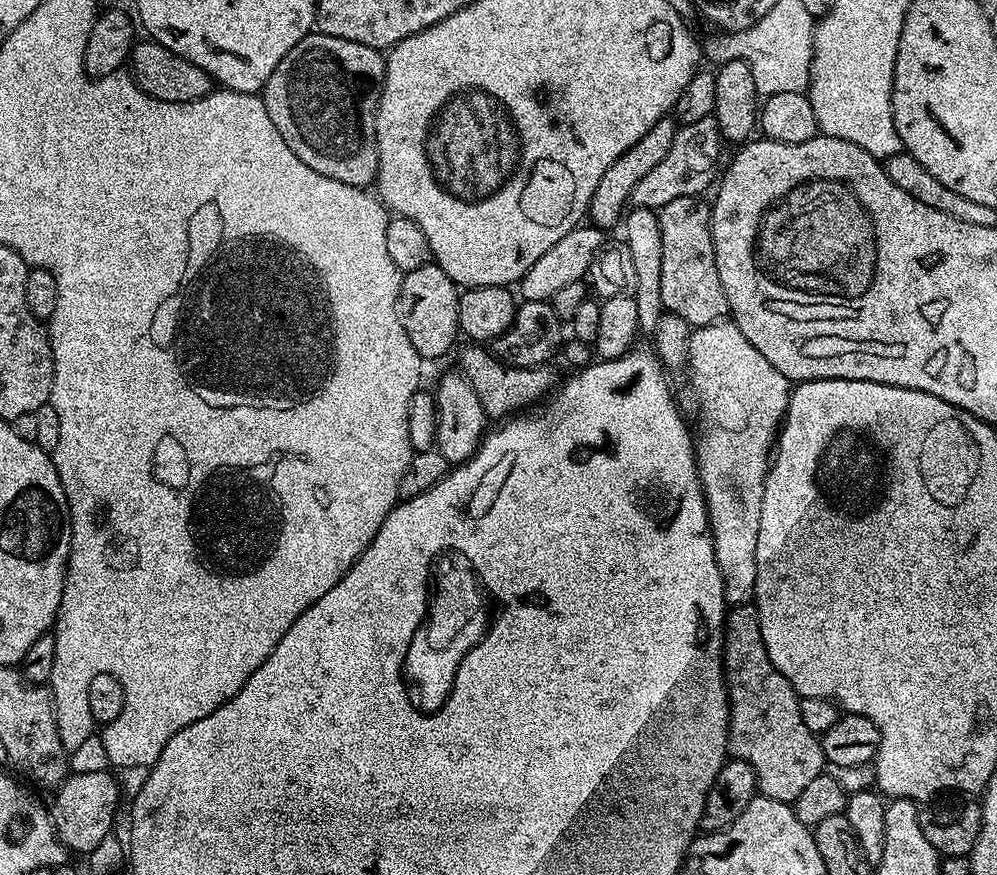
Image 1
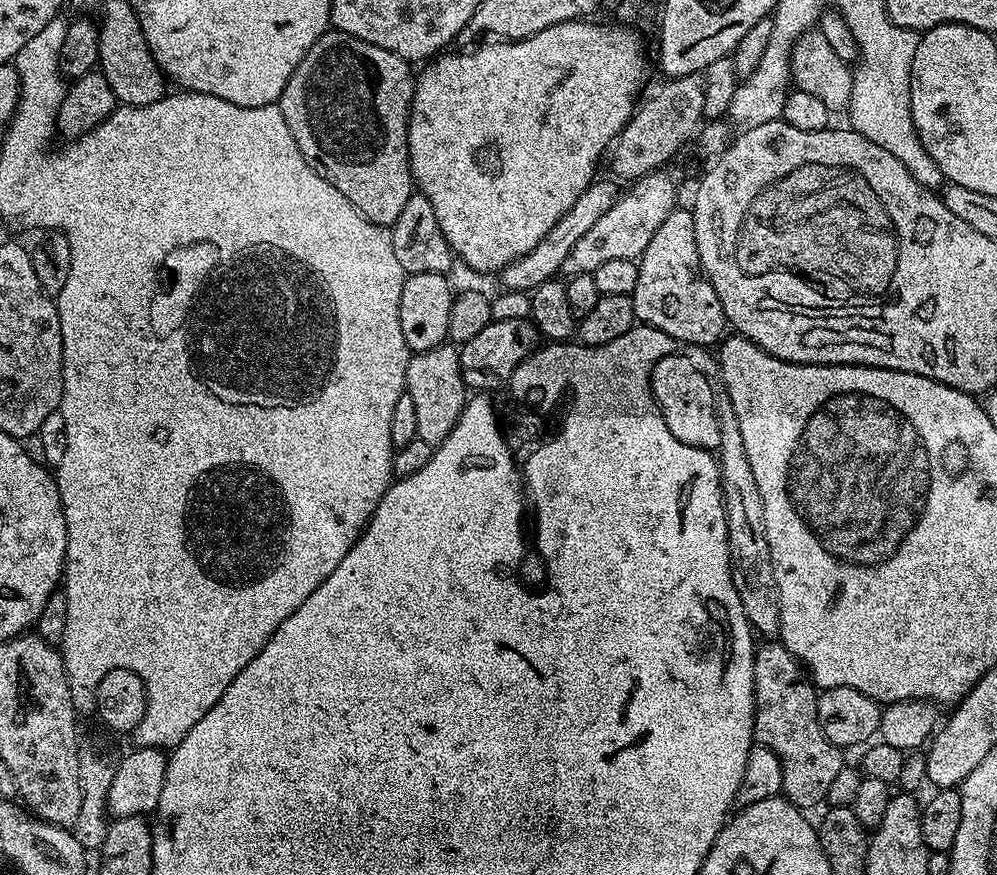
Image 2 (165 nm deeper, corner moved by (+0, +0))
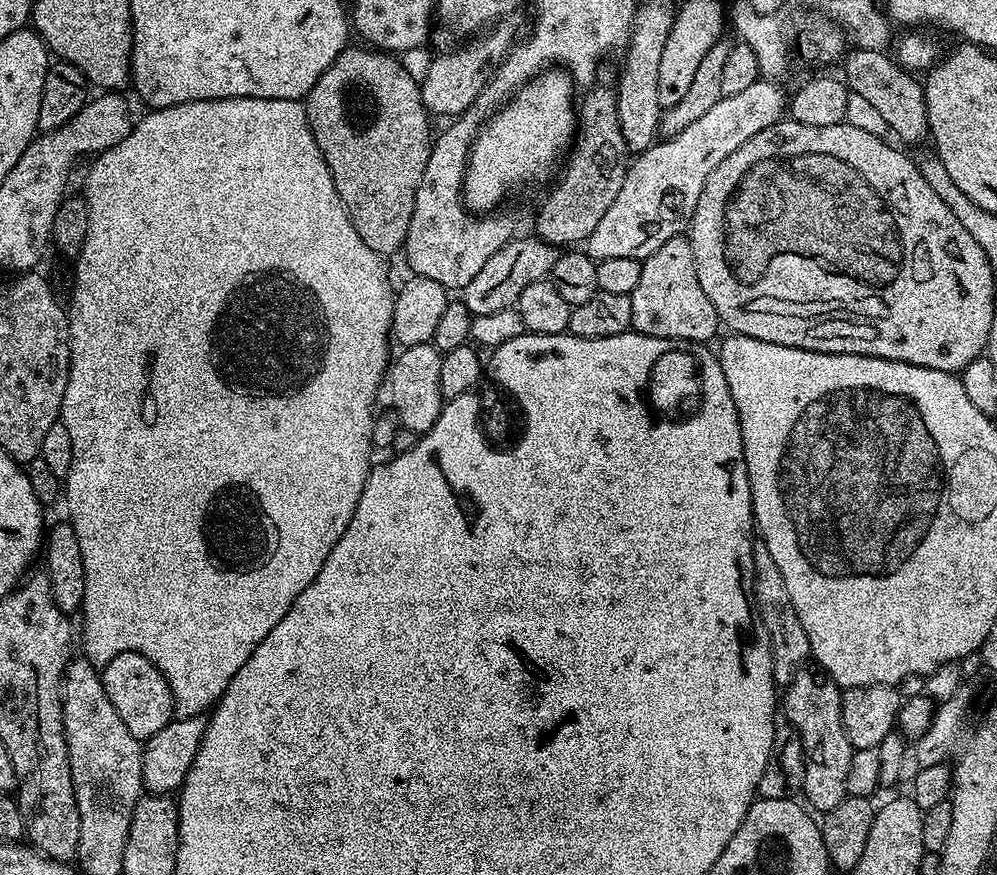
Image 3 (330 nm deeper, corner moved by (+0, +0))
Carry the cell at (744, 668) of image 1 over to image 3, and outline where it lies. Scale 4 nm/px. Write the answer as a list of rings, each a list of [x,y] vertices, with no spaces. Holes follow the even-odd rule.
[[[801,670],[782,692],[782,716],[798,730],[804,747],[803,799],[809,809],[823,814],[834,810],[848,795],[846,774],[854,751],[842,722],[842,689],[823,671]]]

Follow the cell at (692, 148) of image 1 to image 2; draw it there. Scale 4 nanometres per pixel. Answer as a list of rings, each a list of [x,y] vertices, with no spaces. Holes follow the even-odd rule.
[[[603,178],[593,180],[592,185],[582,190],[582,198],[578,198],[578,202],[574,202],[574,206],[570,206],[570,210],[566,210],[566,214],[562,214],[558,222],[554,222],[554,230],[550,230],[550,234],[546,234],[546,238],[542,238],[542,242],[538,242],[538,246],[530,250],[530,254],[510,262],[502,269],[498,279],[510,291],[527,293],[542,282],[553,279],[563,269],[570,250],[574,250],[582,234],[586,234],[586,230],[590,230],[590,226],[594,226],[594,222],[598,222],[598,218],[602,218],[602,214],[606,214],[606,210],[610,210],[610,206],[616,204],[618,191],[616,192],[615,186],[611,184],[613,181],[608,180]]]

